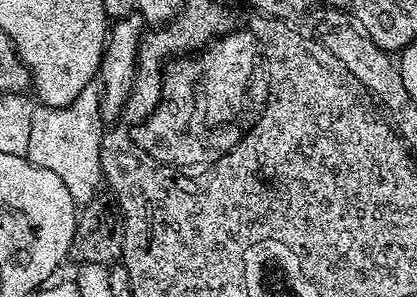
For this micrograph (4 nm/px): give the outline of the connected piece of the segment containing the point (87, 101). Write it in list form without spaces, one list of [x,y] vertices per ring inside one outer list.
[[[93,81],[64,107],[36,106],[32,113],[27,160],[41,169],[49,169],[65,181],[76,201],[86,201],[96,194],[98,183],[104,182],[101,149],[105,120],[99,100],[100,84]]]

